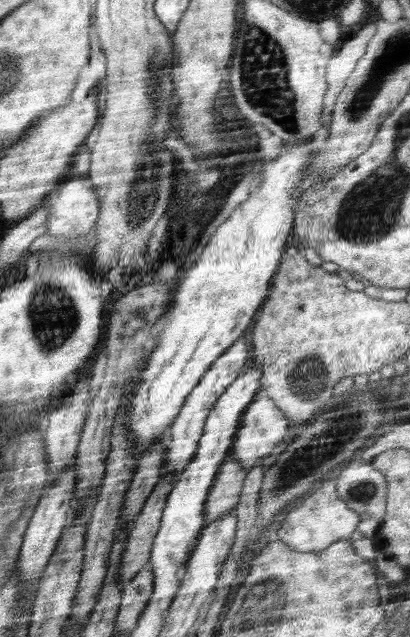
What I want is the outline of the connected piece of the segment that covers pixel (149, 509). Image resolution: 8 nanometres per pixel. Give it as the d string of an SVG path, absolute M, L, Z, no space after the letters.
M168 472L166 476L161 476L146 498L139 517L131 525L126 551L120 561L120 581L127 583L147 565L168 494L178 476L179 472Z

